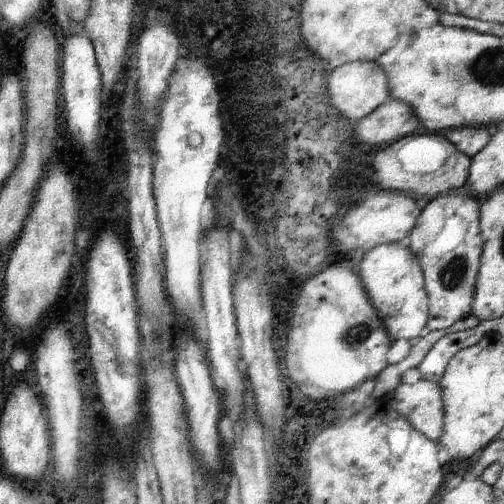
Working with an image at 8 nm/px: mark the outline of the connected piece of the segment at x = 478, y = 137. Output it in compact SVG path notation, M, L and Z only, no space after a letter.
M461 127L444 130L440 133L451 145L464 152L468 158L473 158L479 154L488 142L491 135L486 127Z

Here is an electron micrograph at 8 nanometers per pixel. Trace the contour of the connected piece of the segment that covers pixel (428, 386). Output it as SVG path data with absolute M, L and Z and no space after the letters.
M421 379L414 385L399 385L387 402L428 440L440 444L444 432L444 402L440 384Z

